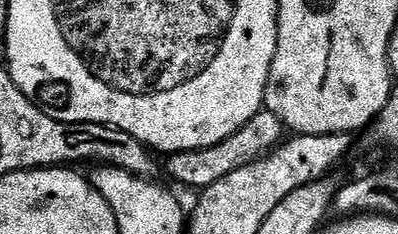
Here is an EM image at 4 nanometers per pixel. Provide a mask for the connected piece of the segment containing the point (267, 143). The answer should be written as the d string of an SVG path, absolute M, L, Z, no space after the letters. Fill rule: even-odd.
M262 111L256 113L239 131L235 131L235 135L223 139L223 143L215 143L215 147L168 154L166 161L169 162L166 165L164 162L163 169L166 169L179 184L186 185L187 188L194 189L194 191L200 191L211 187L211 183L216 183L218 179L231 175L231 171L239 171L239 167L247 167L260 157L272 153L278 145L282 144L286 133L285 126L281 124L275 114Z

